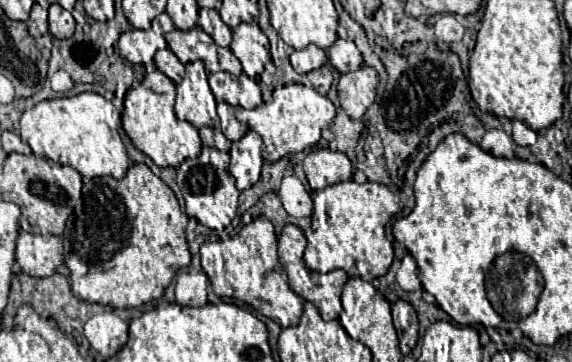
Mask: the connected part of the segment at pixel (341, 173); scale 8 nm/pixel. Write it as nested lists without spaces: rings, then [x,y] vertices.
[[[320,148],[320,150],[312,150],[304,158],[304,172],[310,182],[310,188],[322,190],[330,184],[350,180],[354,174],[354,166],[346,154]]]

